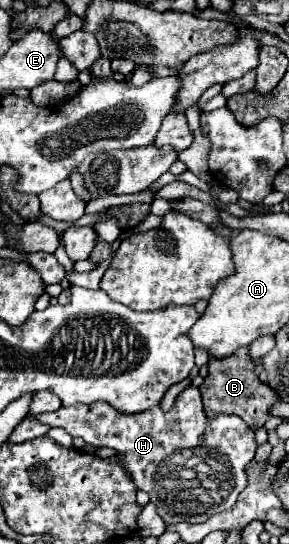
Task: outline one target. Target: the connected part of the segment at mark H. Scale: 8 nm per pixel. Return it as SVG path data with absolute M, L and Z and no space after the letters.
M188 385L178 395L174 409L168 413L164 413L158 407L158 409L152 409L152 413L142 413L140 417L120 417L120 413L112 413L108 405L92 403L92 405L62 407L52 413L26 415L26 419L36 419L50 427L62 427L72 437L82 437L90 445L116 449L122 465L128 467L132 481L136 481L136 487L146 493L152 493L150 501L156 505L158 515L164 519L164 523L180 523L180 521L204 523L212 515L230 509L236 503L236 497L240 495L240 491L248 483L246 467L254 459L254 453L256 453L254 431L248 429L248 425L236 415L222 415L210 421L204 415L200 391L194 385Z

